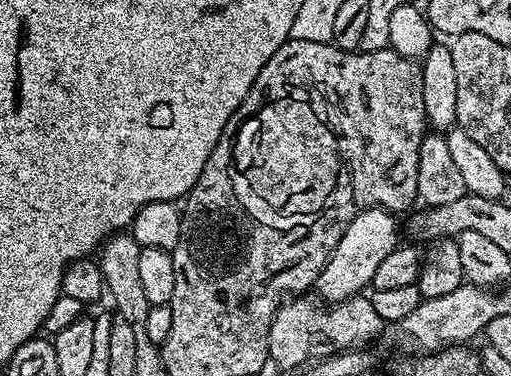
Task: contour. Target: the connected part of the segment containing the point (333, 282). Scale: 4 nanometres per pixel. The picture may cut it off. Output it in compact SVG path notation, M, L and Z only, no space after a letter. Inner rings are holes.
M364 209L362 213L357 213L355 219L351 219L347 231L343 231L343 239L339 239L335 251L329 257L329 262L325 264L323 271L317 277L316 296L322 302L336 303L346 301L348 297L358 296L362 291L365 291L365 288L368 290L373 284L373 276L379 263L383 263L383 259L387 259L387 255L391 255L391 251L398 248L397 229L399 233L399 221L398 225L397 221L398 218L387 209Z

